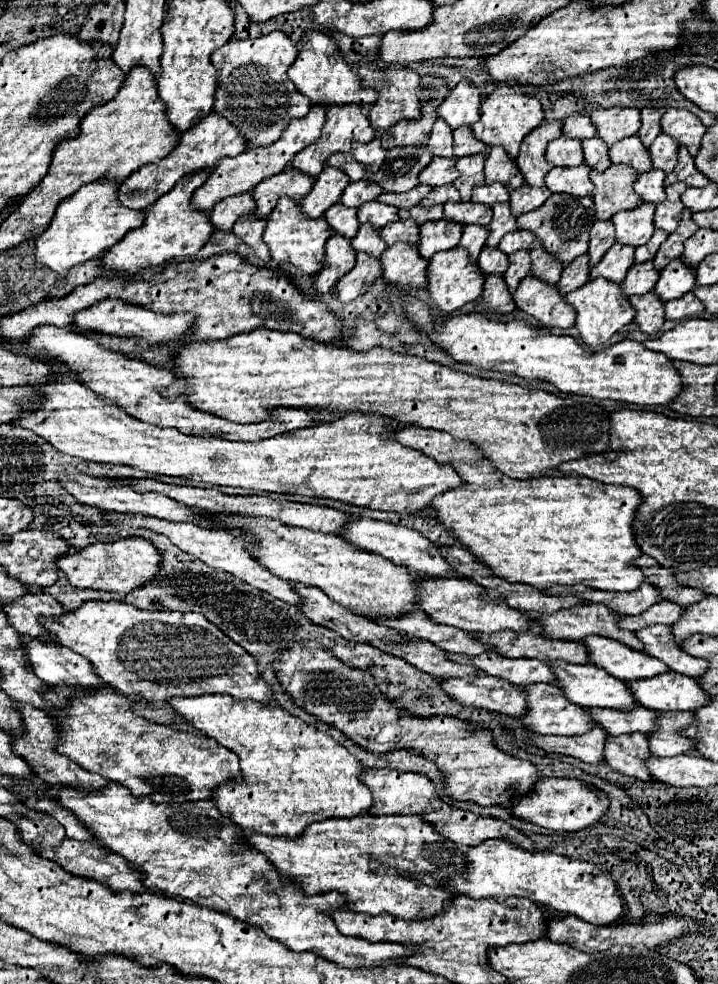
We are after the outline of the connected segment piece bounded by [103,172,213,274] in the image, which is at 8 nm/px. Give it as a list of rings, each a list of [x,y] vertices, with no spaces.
[[[191,172],[167,196],[161,196],[153,206],[147,208],[147,218],[141,228],[127,232],[127,236],[115,244],[109,252],[103,254],[103,266],[115,270],[127,270],[131,274],[139,272],[141,268],[163,264],[175,256],[193,256],[197,254],[209,236],[213,234],[209,212],[201,212],[191,204],[195,190],[207,180],[209,172]]]

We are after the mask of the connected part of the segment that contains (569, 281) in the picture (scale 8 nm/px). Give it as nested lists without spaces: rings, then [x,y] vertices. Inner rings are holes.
[[[583,254],[565,266],[557,288],[561,294],[569,294],[579,286],[583,286],[587,280],[589,280],[589,256]]]

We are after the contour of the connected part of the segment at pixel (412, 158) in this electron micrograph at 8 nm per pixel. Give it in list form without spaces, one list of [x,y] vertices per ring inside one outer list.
[[[427,144],[391,148],[387,150],[383,166],[371,176],[371,180],[385,192],[407,192],[419,186],[419,172],[427,168],[431,160],[433,156],[427,152]]]

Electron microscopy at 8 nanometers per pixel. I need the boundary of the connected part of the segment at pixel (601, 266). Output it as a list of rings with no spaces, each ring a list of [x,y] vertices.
[[[615,242],[609,248],[609,252],[601,258],[601,262],[591,268],[591,278],[603,276],[611,282],[621,284],[625,280],[627,270],[633,266],[633,262],[635,262],[635,248],[629,244]]]

